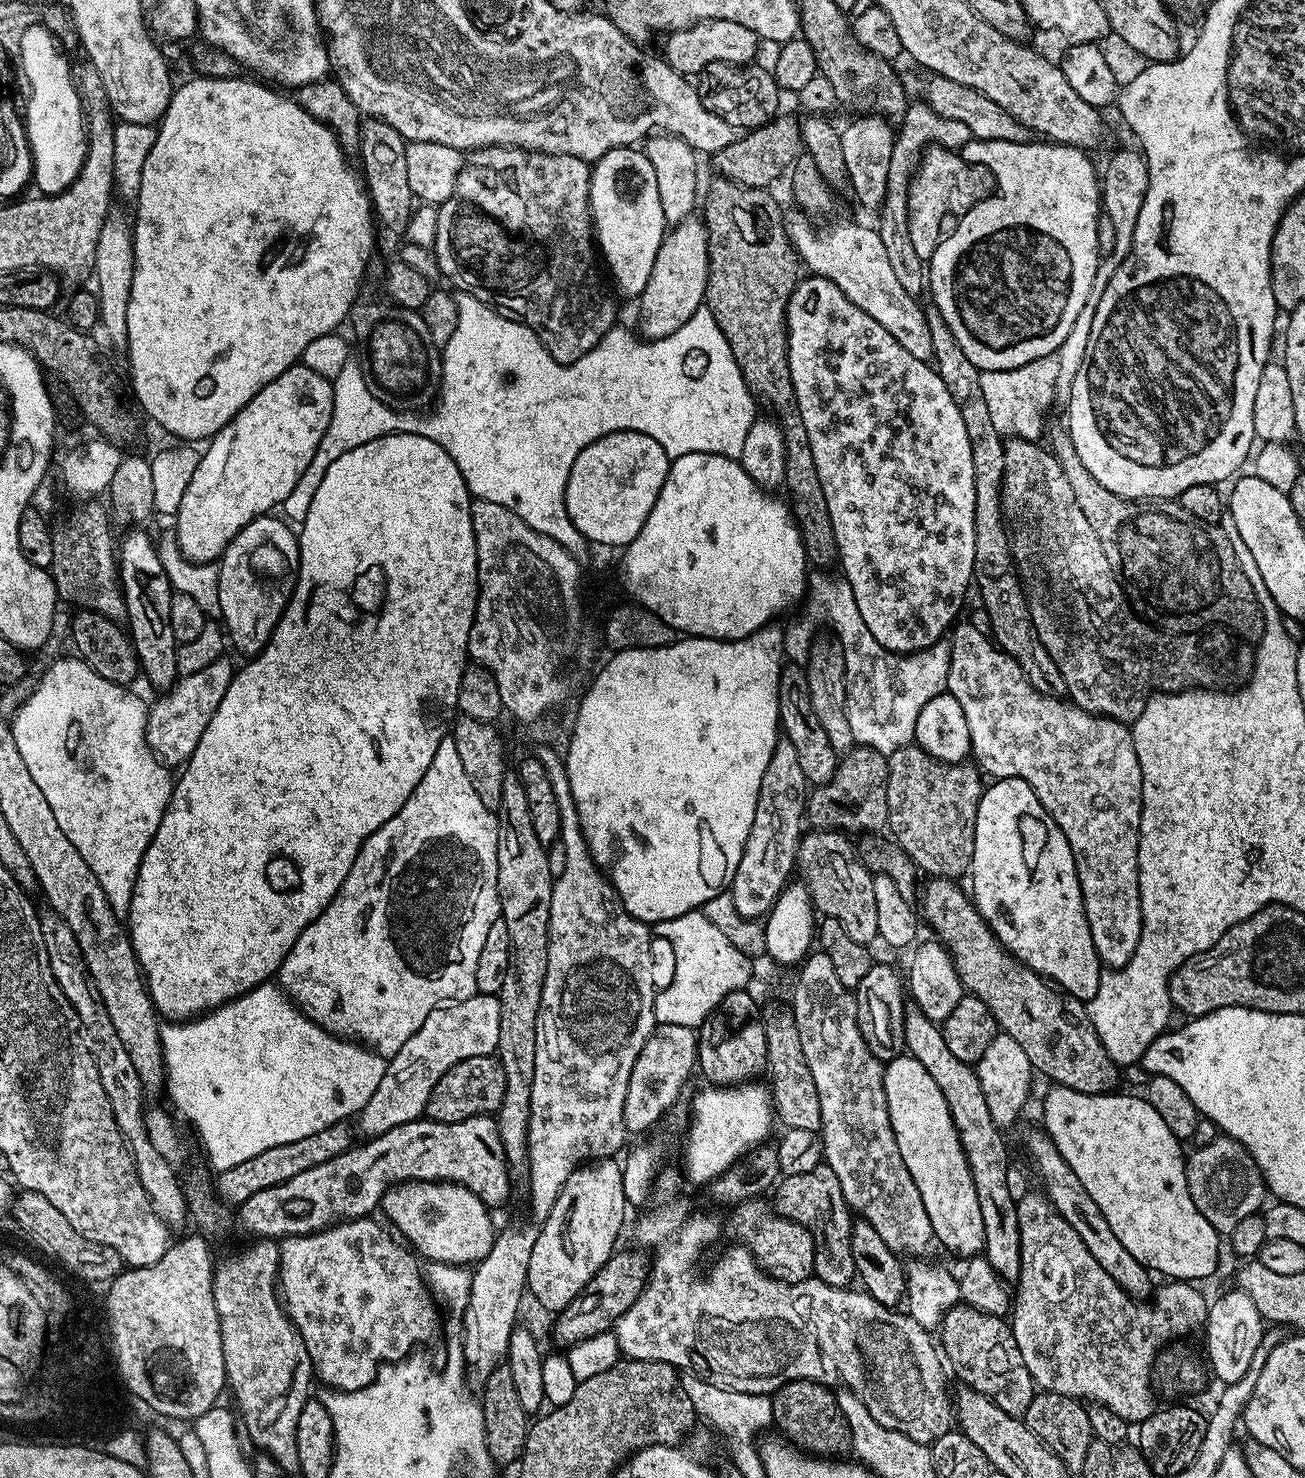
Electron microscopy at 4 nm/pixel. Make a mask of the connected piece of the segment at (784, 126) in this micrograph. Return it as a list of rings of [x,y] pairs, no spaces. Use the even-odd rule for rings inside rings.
[[[777,115],[760,128],[753,128],[737,135],[730,146],[722,146],[722,150],[711,153],[710,160],[717,168],[719,175],[725,180],[733,180],[747,188],[771,189],[772,183],[780,175],[787,173],[796,159],[802,154],[799,119],[792,116]]]

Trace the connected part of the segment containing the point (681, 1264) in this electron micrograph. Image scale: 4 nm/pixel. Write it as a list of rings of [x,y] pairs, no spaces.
[[[664,1206],[664,1209],[662,1209],[661,1212],[654,1213],[653,1216],[649,1218],[648,1225],[645,1226],[644,1232],[648,1236],[664,1236],[667,1234],[667,1232],[677,1232],[677,1236],[674,1237],[673,1240],[670,1241],[669,1244],[666,1245],[665,1248],[662,1249],[661,1252],[657,1254],[657,1256],[654,1256],[654,1259],[651,1261],[652,1275],[649,1276],[648,1278],[648,1285],[646,1285],[645,1288],[642,1290],[642,1294],[636,1299],[634,1304],[630,1306],[628,1310],[626,1310],[626,1314],[622,1314],[621,1316],[619,1316],[619,1318],[616,1320],[614,1325],[614,1335],[615,1335],[616,1341],[618,1342],[618,1346],[620,1347],[621,1353],[623,1353],[623,1355],[627,1357],[627,1359],[653,1360],[654,1362],[662,1362],[663,1364],[671,1364],[672,1367],[677,1370],[687,1370],[687,1371],[696,1373],[697,1375],[701,1377],[701,1379],[708,1380],[709,1382],[713,1383],[714,1386],[728,1388],[730,1391],[750,1392],[752,1394],[762,1394],[762,1393],[771,1394],[775,1392],[776,1389],[782,1387],[788,1380],[817,1380],[818,1383],[827,1384],[829,1386],[836,1386],[836,1383],[838,1383],[839,1380],[844,1380],[845,1386],[848,1387],[849,1390],[852,1391],[853,1394],[856,1395],[858,1399],[860,1399],[859,1403],[862,1405],[862,1407],[864,1407],[864,1409],[867,1410],[868,1413],[873,1416],[877,1424],[881,1424],[883,1428],[889,1428],[890,1430],[894,1430],[895,1432],[901,1432],[902,1434],[906,1434],[906,1438],[914,1438],[914,1442],[918,1442],[919,1444],[926,1444],[929,1446],[931,1446],[931,1444],[934,1441],[936,1441],[938,1438],[942,1438],[942,1434],[946,1434],[947,1432],[953,1431],[954,1404],[953,1404],[953,1401],[950,1399],[950,1388],[948,1392],[947,1386],[944,1385],[945,1365],[942,1363],[941,1353],[938,1351],[937,1345],[934,1343],[934,1340],[933,1340],[934,1345],[932,1345],[932,1340],[930,1337],[928,1337],[928,1336],[931,1336],[929,1329],[923,1328],[922,1326],[918,1326],[918,1322],[914,1322],[914,1318],[912,1316],[905,1314],[903,1311],[893,1310],[893,1309],[884,1307],[884,1305],[878,1303],[877,1300],[875,1300],[875,1298],[873,1298],[872,1296],[869,1296],[868,1293],[863,1290],[857,1290],[857,1292],[852,1292],[853,1289],[851,1287],[835,1288],[834,1286],[830,1286],[824,1280],[818,1280],[815,1278],[811,1280],[803,1280],[802,1282],[798,1282],[797,1284],[787,1284],[786,1282],[782,1282],[781,1280],[775,1280],[774,1277],[766,1275],[764,1271],[761,1268],[759,1268],[759,1266],[756,1265],[756,1259],[752,1255],[750,1255],[750,1253],[748,1252],[748,1249],[743,1246],[735,1246],[736,1248],[726,1249],[725,1252],[721,1254],[720,1261],[718,1261],[717,1264],[714,1265],[713,1268],[710,1269],[709,1272],[705,1274],[705,1276],[695,1276],[695,1274],[692,1273],[692,1267],[694,1267],[695,1264],[699,1262],[700,1255],[702,1255],[704,1252],[704,1247],[706,1247],[707,1244],[710,1243],[711,1240],[714,1239],[715,1236],[719,1234],[720,1228],[722,1232],[722,1224],[721,1224],[721,1221],[719,1224],[719,1222],[716,1221],[714,1217],[707,1216],[707,1214],[704,1212],[696,1212],[693,1214],[693,1216],[688,1216],[684,1220],[683,1210],[680,1208],[672,1208],[672,1207],[676,1207],[676,1206]]]

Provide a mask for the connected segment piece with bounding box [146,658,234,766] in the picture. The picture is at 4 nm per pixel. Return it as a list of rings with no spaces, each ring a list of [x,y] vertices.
[[[228,658],[210,662],[206,670],[198,670],[198,674],[180,676],[161,700],[151,701],[146,718],[146,742],[156,759],[165,766],[183,766],[194,754],[194,746],[208,732],[210,718],[214,718],[214,710],[218,710],[218,702],[222,702],[226,690],[234,675],[234,667]]]

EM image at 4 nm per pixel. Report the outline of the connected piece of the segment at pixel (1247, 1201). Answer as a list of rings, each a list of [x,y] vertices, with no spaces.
[[[1217,1134],[1214,1142],[1201,1148],[1192,1148],[1186,1156],[1184,1173],[1190,1190],[1190,1198],[1194,1198],[1194,1206],[1198,1206],[1202,1218],[1206,1218],[1206,1222],[1210,1222],[1210,1226],[1214,1226],[1214,1230],[1218,1233],[1232,1232],[1234,1226],[1238,1226],[1238,1222],[1242,1222],[1242,1218],[1257,1215],[1265,1207],[1266,1185],[1263,1172],[1246,1150],[1246,1146],[1242,1146],[1237,1140],[1231,1140],[1229,1136]]]

